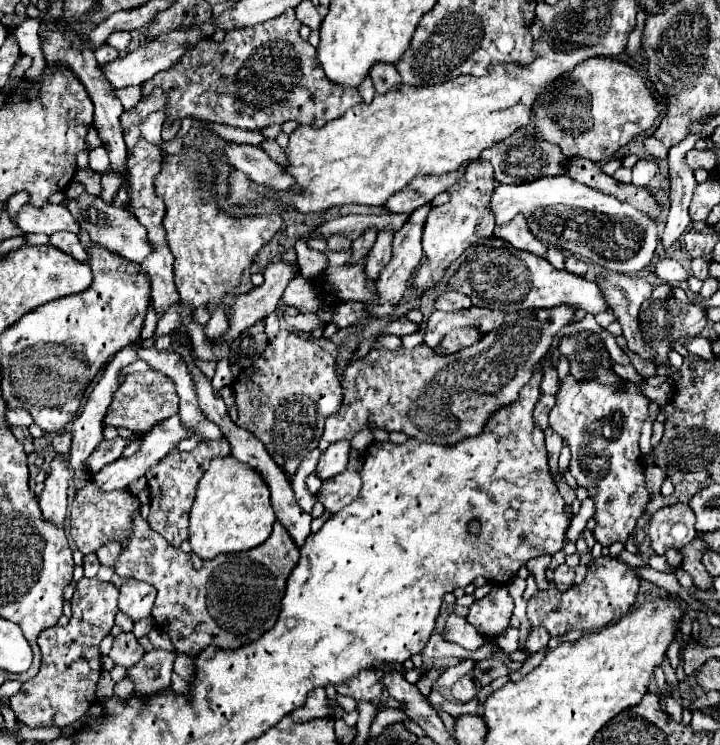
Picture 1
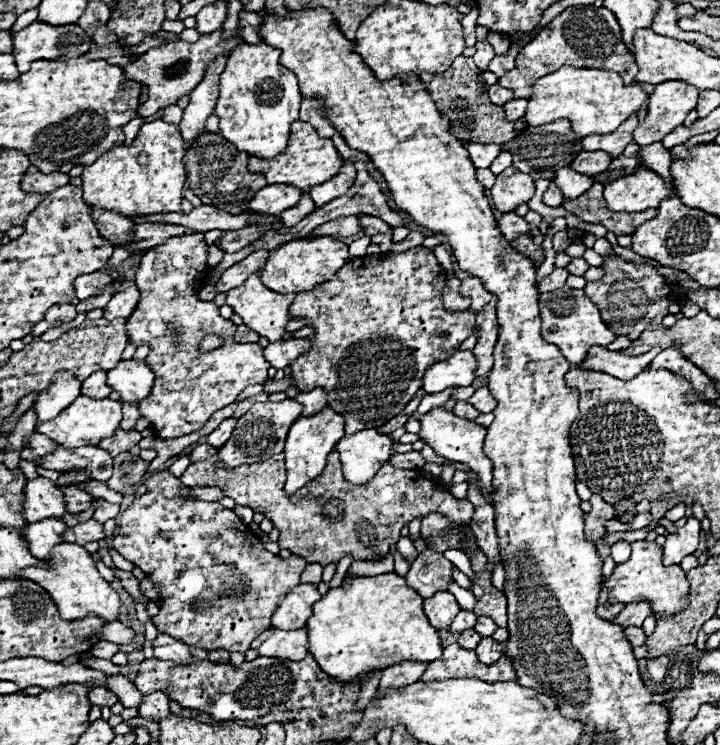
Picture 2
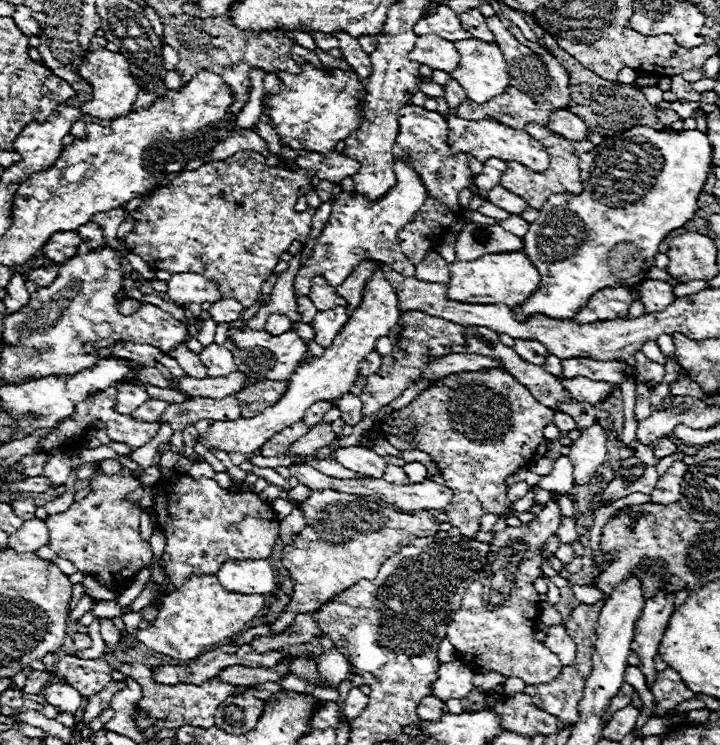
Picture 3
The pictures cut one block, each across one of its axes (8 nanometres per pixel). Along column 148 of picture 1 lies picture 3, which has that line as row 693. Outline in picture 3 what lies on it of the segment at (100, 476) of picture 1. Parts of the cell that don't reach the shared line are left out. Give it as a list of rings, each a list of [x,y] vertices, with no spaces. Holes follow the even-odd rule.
[[[452,660],[446,664],[440,664],[438,668],[438,678],[432,684],[432,696],[440,696],[440,700],[450,700],[450,698],[466,698],[470,690],[474,688],[472,684],[472,670],[464,666],[460,660]]]

